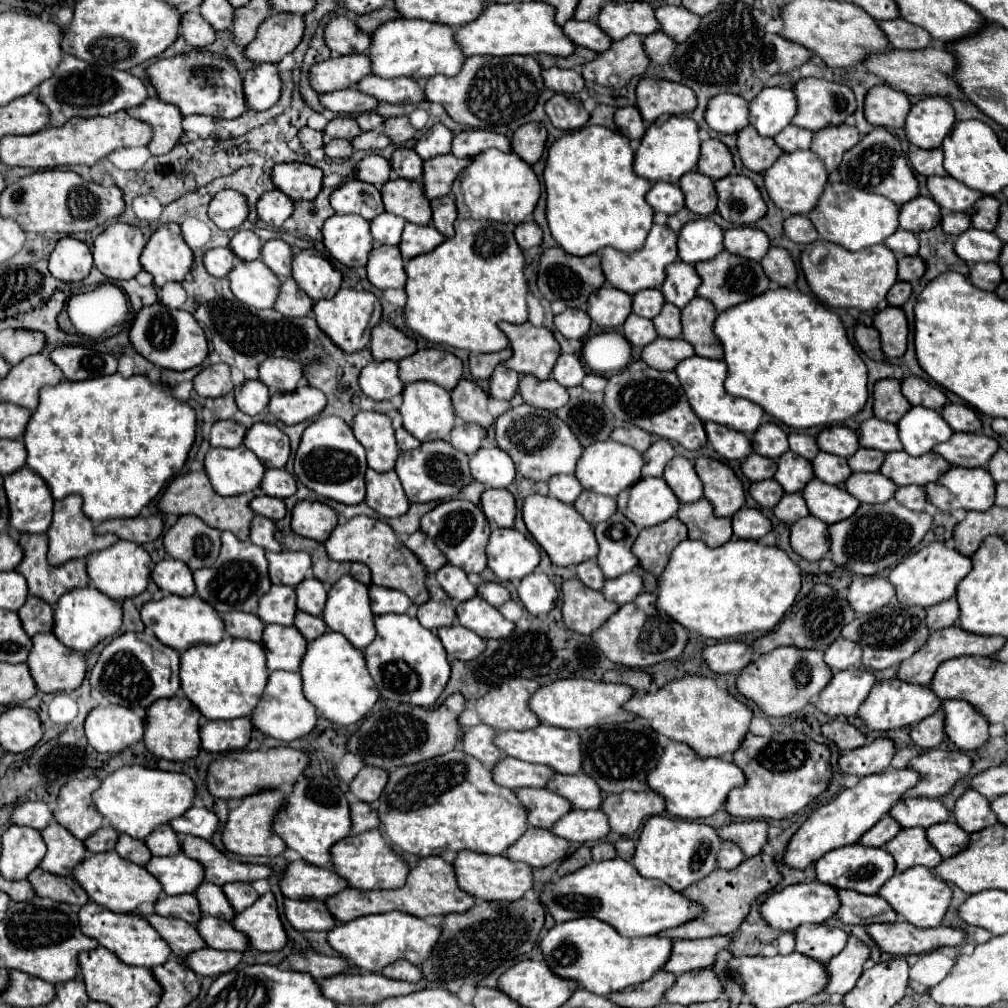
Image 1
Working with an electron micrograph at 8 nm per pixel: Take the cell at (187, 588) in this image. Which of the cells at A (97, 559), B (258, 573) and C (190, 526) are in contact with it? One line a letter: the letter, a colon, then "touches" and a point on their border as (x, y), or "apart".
A: touches (150, 573)
B: touches (193, 582)
C: touches (182, 561)

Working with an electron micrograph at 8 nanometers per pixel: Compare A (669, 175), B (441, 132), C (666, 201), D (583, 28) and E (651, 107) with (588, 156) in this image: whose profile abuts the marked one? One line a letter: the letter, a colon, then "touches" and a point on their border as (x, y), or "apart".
A: touches (638, 174)
B: apart
C: touches (647, 201)
D: apart
E: apart

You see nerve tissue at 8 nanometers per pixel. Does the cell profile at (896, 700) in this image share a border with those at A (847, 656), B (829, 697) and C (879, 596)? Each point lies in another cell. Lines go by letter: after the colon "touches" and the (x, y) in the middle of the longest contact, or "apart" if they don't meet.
A: apart
B: touches (866, 698)
C: apart

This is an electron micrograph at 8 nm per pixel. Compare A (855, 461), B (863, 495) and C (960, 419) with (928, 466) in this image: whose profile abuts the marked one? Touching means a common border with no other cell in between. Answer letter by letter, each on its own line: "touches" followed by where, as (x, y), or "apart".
A: touches (882, 462)
B: touches (888, 478)
C: apart

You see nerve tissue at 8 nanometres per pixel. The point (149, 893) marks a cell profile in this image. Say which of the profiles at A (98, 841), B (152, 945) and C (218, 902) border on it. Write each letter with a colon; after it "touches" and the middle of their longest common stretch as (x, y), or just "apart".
A: touches (101, 852)
B: touches (109, 909)
C: apart

